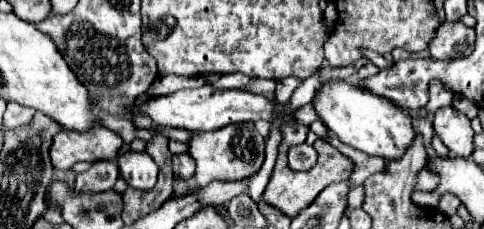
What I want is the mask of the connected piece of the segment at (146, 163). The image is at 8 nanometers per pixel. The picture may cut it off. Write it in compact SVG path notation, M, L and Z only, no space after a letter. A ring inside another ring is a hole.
M125 152L117 158L117 164L121 176L131 188L141 192L153 190L159 168L147 152Z

